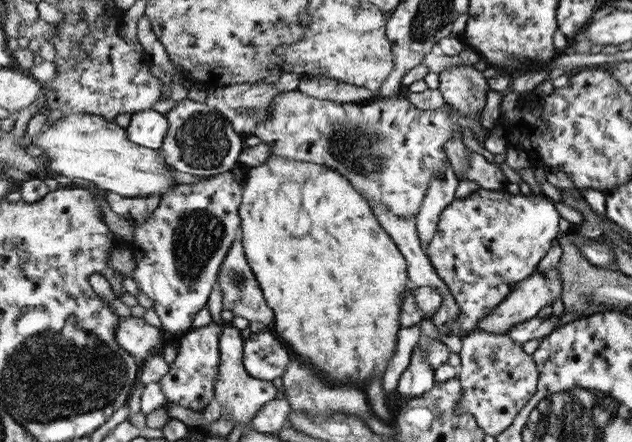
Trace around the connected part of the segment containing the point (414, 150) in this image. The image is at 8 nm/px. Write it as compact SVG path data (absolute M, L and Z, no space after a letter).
M293 90L289 92L282 92L278 94L278 97L272 102L273 115L270 117L270 121L266 124L258 126L258 129L254 131L253 135L259 137L262 142L267 143L268 145L272 144L271 153L274 153L278 156L286 156L287 158L292 158L295 160L302 160L303 162L312 162L317 164L322 164L328 166L336 171L341 172L342 175L346 176L346 179L349 179L349 182L353 184L355 188L366 199L369 199L370 205L374 202L386 204L390 208L390 211L393 211L394 214L400 216L400 218L413 219L416 217L417 213L421 210L422 205L424 205L426 194L429 193L430 182L434 178L438 178L438 174L443 173L443 167L446 167L446 162L449 161L449 155L445 151L446 142L450 141L450 138L454 137L454 134L459 133L462 127L469 128L474 136L476 137L477 133L482 133L483 127L481 125L480 117L472 117L468 114L462 114L455 111L452 107L447 107L445 109L437 110L422 110L417 109L406 97L377 97L372 101L364 101L362 103L356 104L346 104L339 103L334 100L320 100L315 99L314 96L306 95L298 90Z

